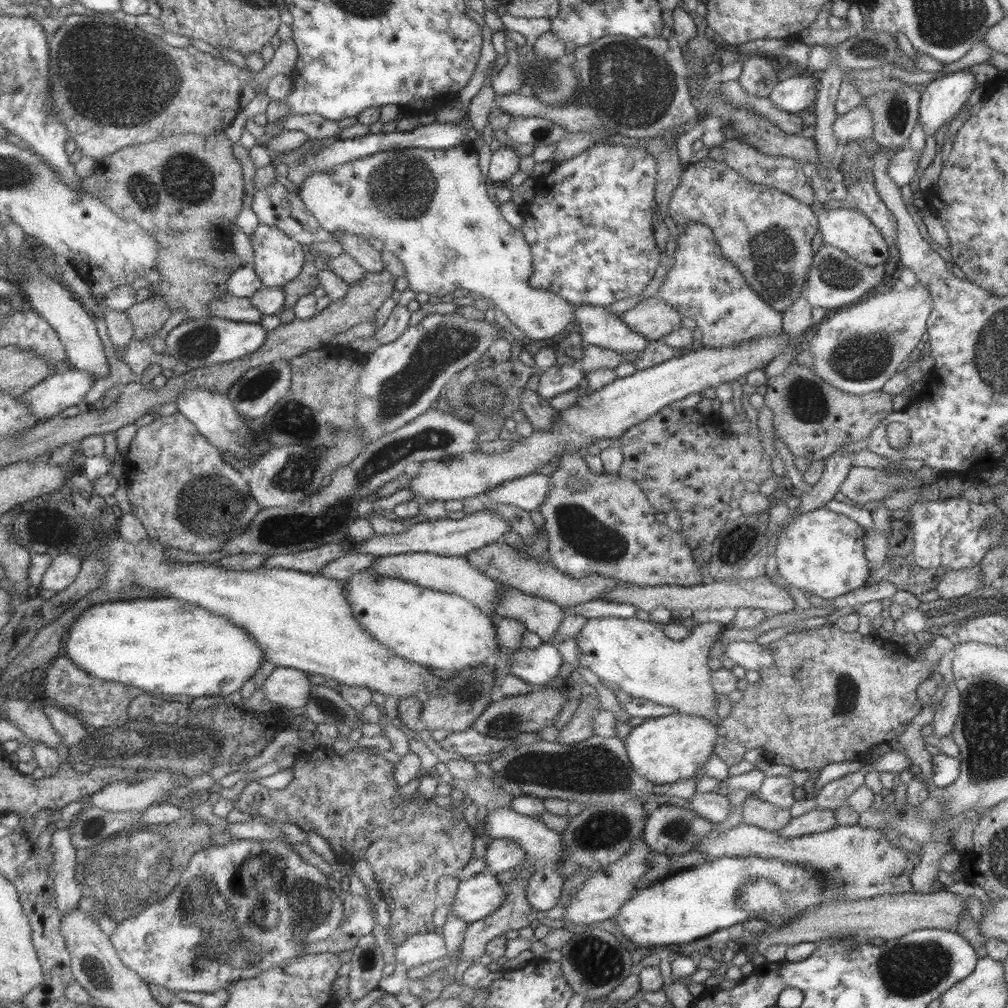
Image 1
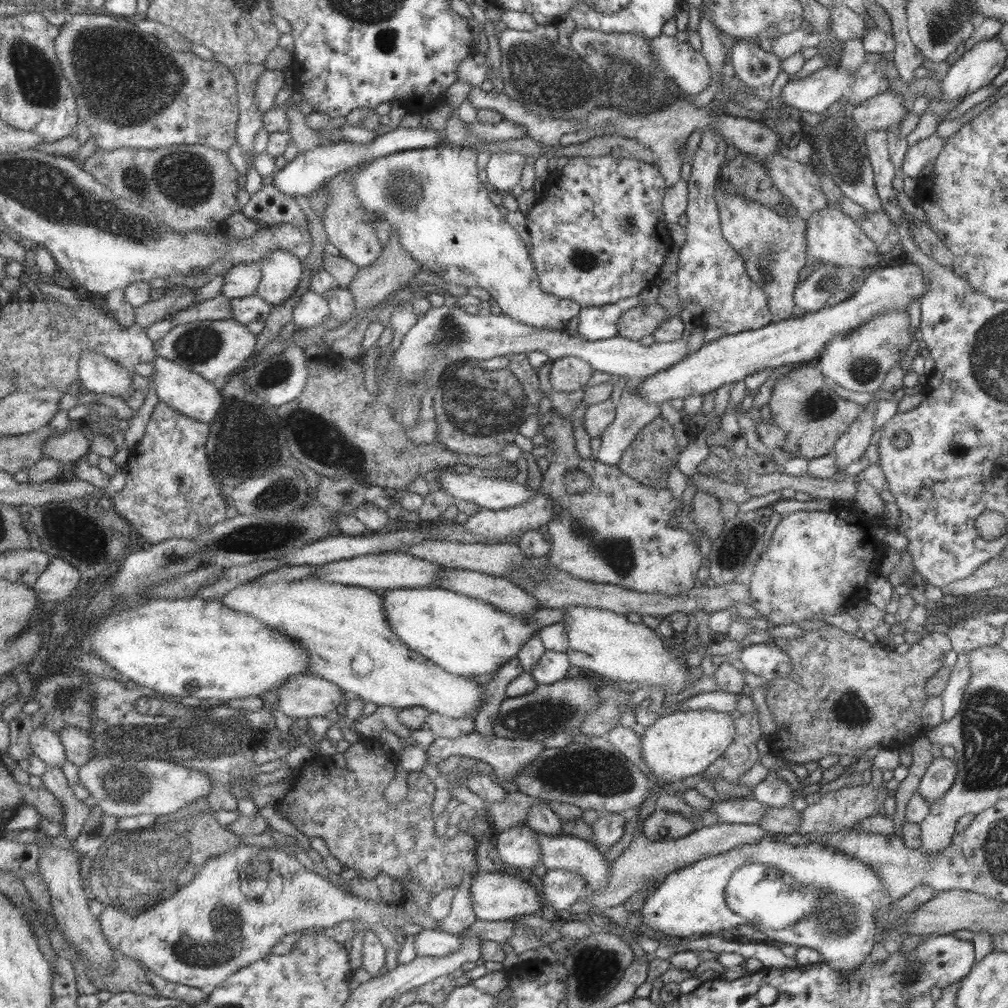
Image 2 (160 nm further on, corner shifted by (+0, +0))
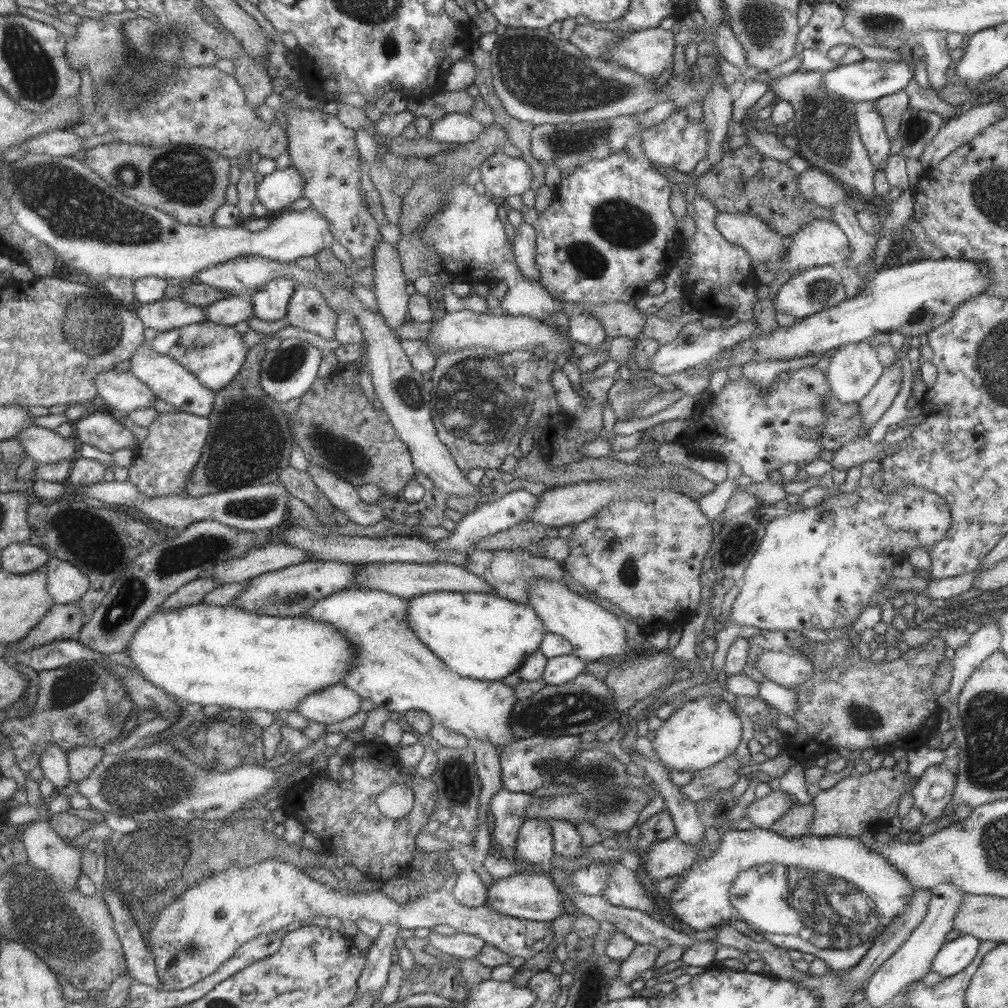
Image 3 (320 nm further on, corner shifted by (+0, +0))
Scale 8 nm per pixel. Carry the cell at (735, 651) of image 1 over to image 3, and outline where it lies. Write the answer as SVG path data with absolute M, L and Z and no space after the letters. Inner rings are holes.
M764 651L753 663L766 680L779 683L787 689L797 689L801 683L809 681L813 666L799 653Z

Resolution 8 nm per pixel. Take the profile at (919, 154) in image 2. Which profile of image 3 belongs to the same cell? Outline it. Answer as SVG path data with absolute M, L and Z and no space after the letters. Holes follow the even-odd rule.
M997 98L987 103L977 103L963 110L958 117L948 119L919 155L923 169L935 168L955 148L965 145L970 138L1003 118L1004 112L1004 106Z

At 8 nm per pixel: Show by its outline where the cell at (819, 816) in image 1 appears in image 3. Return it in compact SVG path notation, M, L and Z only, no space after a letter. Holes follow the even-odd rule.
M880 767L867 772L867 774L847 776L831 788L821 789L812 798L814 817L809 834L820 837L835 835L859 837L862 832L868 830L868 826L873 822L887 821L896 816L899 797L903 792L911 790L916 781L917 778L911 778L906 771L901 772L896 767Z

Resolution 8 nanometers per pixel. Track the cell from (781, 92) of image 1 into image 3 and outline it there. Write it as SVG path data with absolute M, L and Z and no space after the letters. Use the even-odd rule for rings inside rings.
M862 58L859 61L846 65L839 65L835 69L825 71L822 78L822 89L835 93L851 102L875 101L882 96L904 90L904 86L912 80L914 72L904 60L869 60Z

